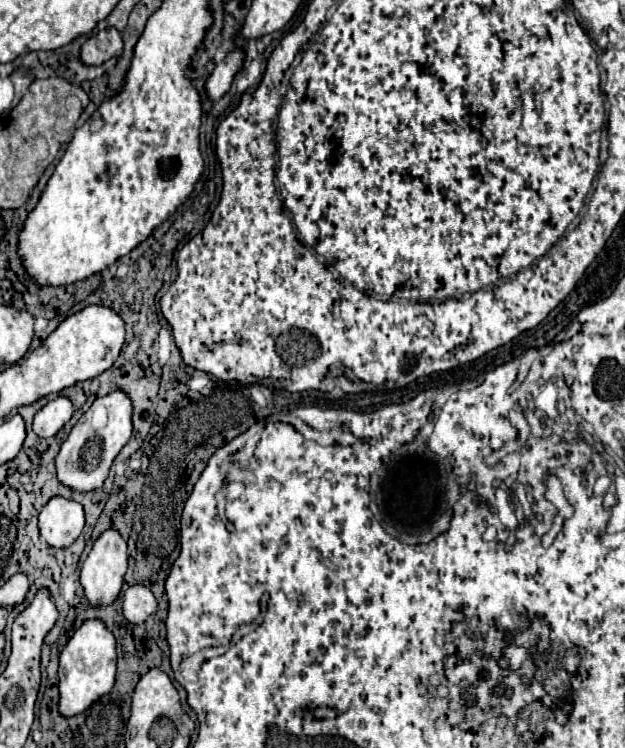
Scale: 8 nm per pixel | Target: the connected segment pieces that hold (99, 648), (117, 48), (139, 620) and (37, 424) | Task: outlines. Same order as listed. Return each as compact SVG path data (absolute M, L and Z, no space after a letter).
M87 620L61 652L59 658L59 714L73 718L85 712L101 696L109 694L115 684L115 638L101 620Z
M105 28L91 36L81 46L81 58L89 66L99 66L107 62L109 58L119 56L123 50L123 36L117 28Z
M135 584L125 592L123 616L131 624L143 624L145 620L149 620L155 614L155 610L157 610L157 600L147 586Z
M67 398L47 402L33 420L33 432L39 438L53 438L73 416L73 406Z

